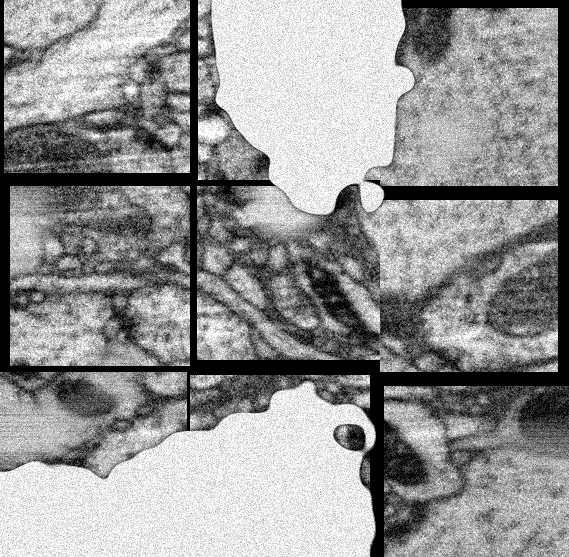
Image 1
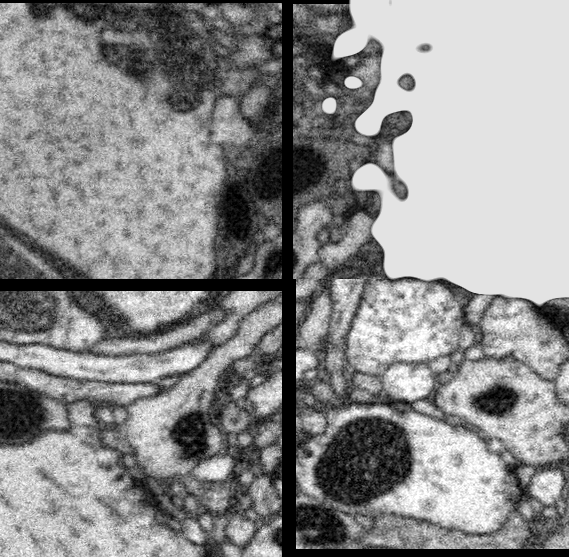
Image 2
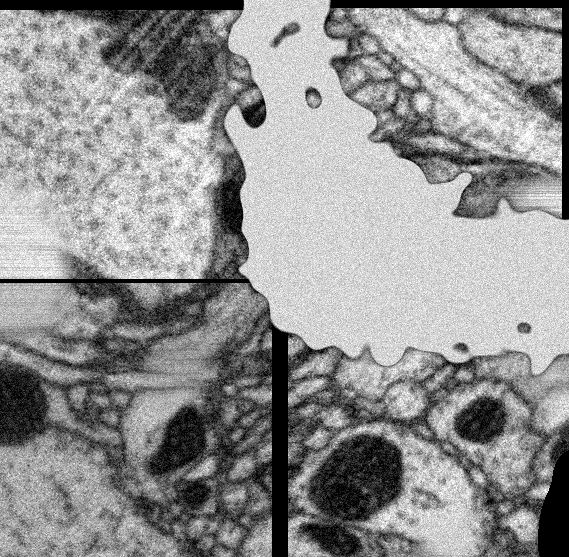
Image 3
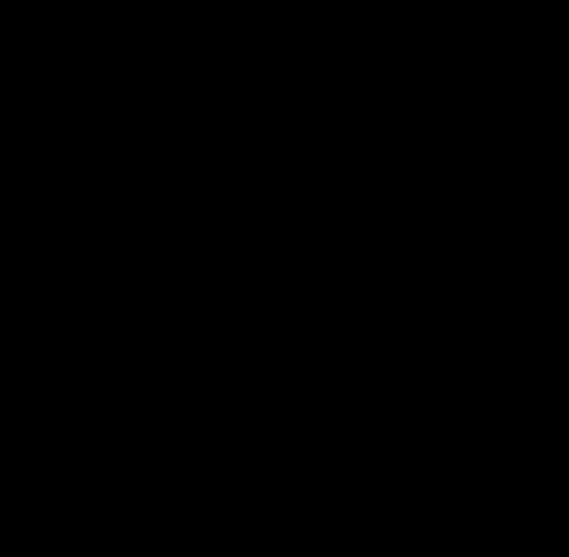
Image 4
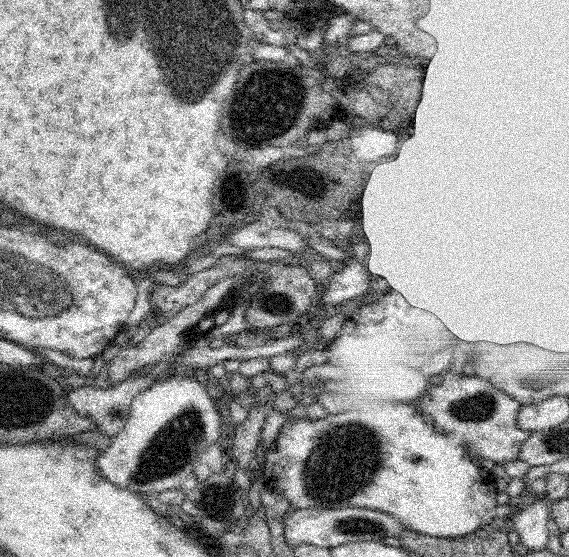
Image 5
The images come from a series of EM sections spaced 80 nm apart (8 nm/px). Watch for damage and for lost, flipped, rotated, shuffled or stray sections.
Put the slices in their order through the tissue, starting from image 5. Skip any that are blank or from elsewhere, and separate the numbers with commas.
5, 1, 3, 2

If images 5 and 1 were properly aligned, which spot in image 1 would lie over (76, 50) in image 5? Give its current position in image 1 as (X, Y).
(482, 58)

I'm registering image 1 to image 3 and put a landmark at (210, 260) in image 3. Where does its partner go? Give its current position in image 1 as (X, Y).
(365, 245)

